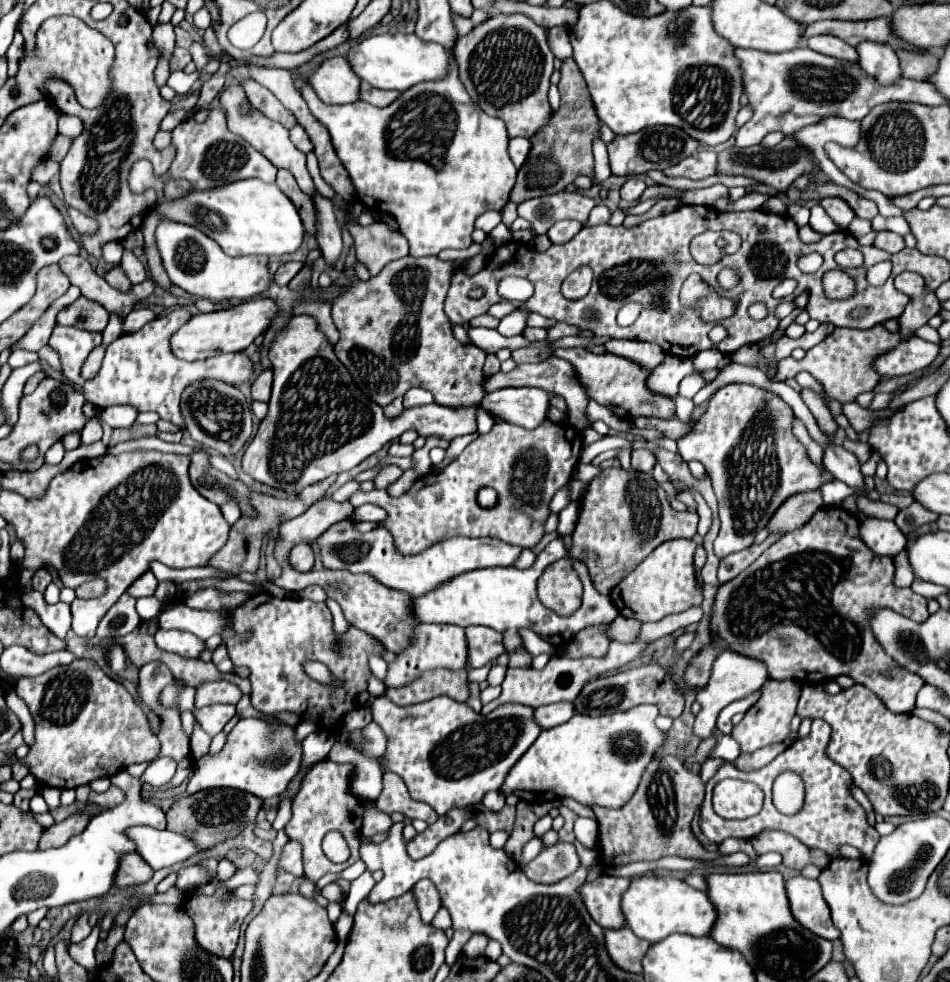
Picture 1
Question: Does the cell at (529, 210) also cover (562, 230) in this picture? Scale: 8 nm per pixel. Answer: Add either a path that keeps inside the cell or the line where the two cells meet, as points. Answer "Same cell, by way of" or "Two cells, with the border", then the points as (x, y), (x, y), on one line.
Two cells, with the border (547, 234), (547, 231), (550, 229), (550, 226), (553, 226), (557, 221), (575, 220), (579, 221), (579, 223), (582, 223), (584, 226)

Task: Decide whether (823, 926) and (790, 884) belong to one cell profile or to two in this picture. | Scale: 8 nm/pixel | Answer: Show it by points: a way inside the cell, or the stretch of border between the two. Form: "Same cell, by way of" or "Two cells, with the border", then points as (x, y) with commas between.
Same cell, by way of (809, 905)

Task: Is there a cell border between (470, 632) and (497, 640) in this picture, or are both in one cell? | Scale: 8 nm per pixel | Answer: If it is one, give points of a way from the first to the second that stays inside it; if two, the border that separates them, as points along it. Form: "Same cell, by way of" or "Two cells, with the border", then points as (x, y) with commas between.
Same cell, by way of (496, 638)

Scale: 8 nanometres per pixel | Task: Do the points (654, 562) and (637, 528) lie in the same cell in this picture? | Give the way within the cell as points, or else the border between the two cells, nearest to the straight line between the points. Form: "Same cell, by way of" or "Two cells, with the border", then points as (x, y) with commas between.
Two cells, with the border (615, 588), (649, 553), (652, 553), (665, 541), (680, 538), (693, 539)

